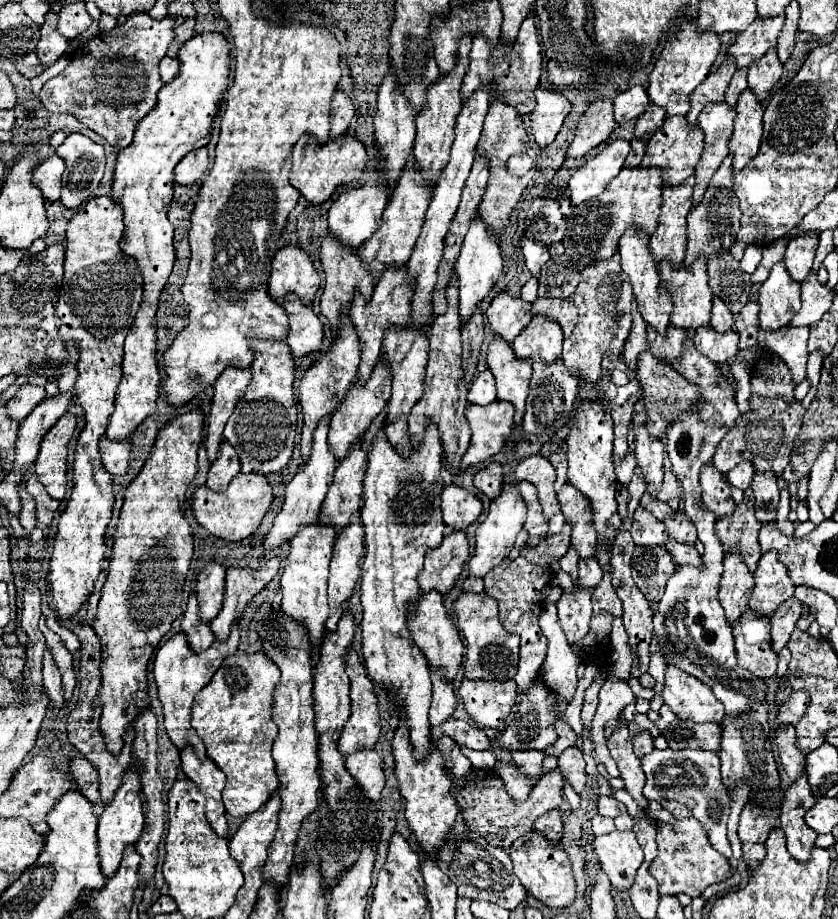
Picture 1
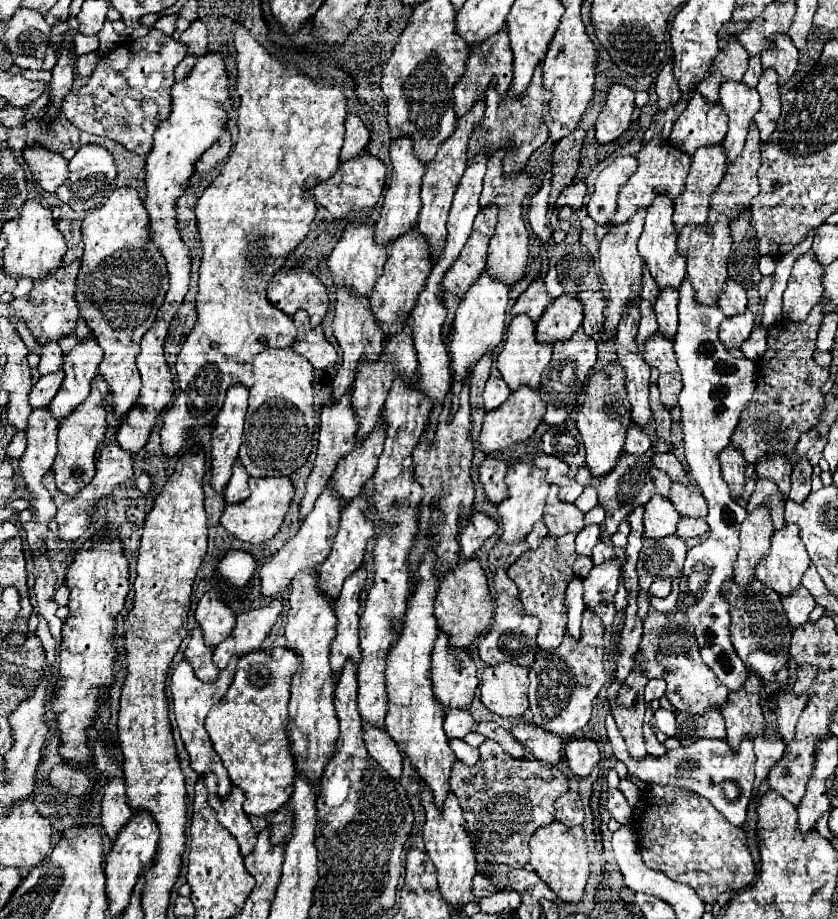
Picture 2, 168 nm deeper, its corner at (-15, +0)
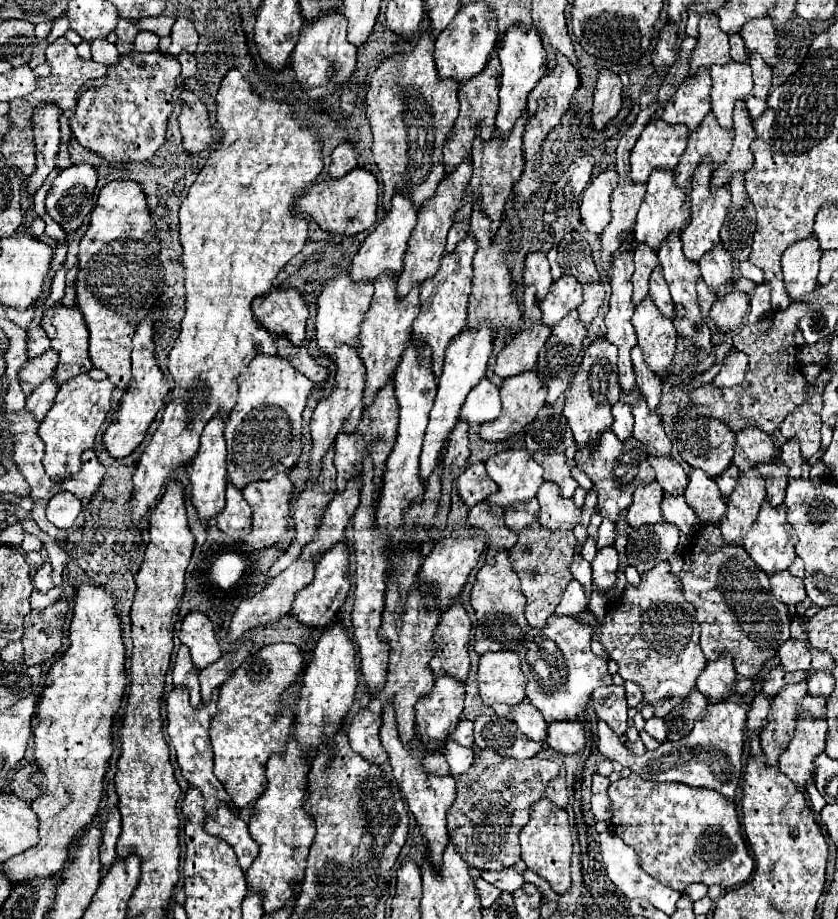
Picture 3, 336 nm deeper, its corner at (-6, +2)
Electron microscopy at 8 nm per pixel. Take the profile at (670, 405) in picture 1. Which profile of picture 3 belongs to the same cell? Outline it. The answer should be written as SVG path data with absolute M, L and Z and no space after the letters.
M646 297L636 305L632 323L648 367L662 379L666 379L664 371L670 369L676 349L676 329L672 319L664 317L654 301Z

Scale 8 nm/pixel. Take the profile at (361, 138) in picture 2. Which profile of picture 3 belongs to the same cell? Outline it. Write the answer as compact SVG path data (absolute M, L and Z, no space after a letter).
M340 143L332 153L332 163L330 163L330 169L328 169L328 177L340 179L340 177L348 175L354 167L356 167L356 153L354 153L352 145L350 143Z

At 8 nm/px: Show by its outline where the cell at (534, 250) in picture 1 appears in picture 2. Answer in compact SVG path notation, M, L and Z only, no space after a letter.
M547 189L547 195L539 195L539 191L531 197L531 211L529 211L529 225L531 225L531 229L535 231L535 235L541 239L541 243L553 243L553 233L551 233L551 229L547 227L547 219L545 219L545 215L547 215L547 207L549 207L549 203L547 203L547 197L549 197L549 191L551 189Z

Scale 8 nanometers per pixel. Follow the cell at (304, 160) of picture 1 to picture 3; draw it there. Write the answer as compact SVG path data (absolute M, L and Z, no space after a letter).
M350 171L342 179L324 179L314 183L296 197L296 211L306 213L312 217L322 231L350 237L360 231L370 229L376 223L376 209L378 209L378 183L370 171Z

